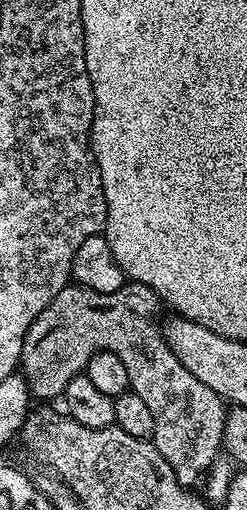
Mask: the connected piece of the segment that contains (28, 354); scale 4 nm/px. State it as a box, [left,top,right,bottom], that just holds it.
[19,283,227,487]

